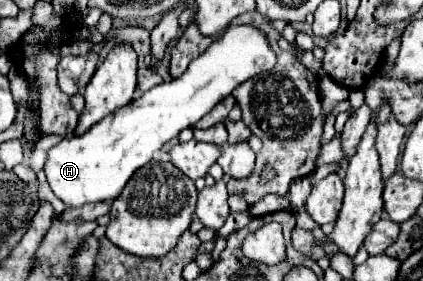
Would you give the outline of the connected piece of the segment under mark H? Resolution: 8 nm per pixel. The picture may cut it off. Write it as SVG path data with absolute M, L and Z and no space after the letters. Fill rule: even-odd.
M252 24L228 26L226 32L220 38L216 38L204 54L200 54L196 60L190 62L190 66L182 76L172 78L170 82L156 84L140 98L134 98L128 106L122 106L112 114L108 114L104 120L94 124L86 134L64 138L60 144L56 144L48 152L48 160L44 164L44 172L52 192L70 208L78 208L88 202L114 202L120 196L126 182L130 180L130 176L140 166L148 164L154 152L158 152L168 140L176 138L184 128L192 128L198 120L202 120L208 112L212 112L216 104L220 104L226 96L230 96L242 82L262 72L270 72L274 66L276 66L276 52L270 48L270 40L262 30L258 30Z

